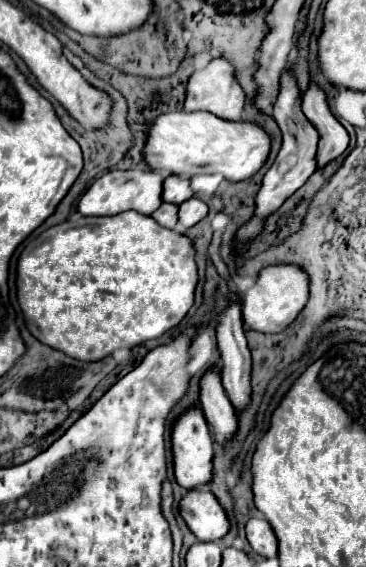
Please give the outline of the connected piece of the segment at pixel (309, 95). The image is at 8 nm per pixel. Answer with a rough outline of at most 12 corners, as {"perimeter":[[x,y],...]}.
{"perimeter":[[309,83],[303,113],[321,135],[317,167],[347,149],[327,93]]}

